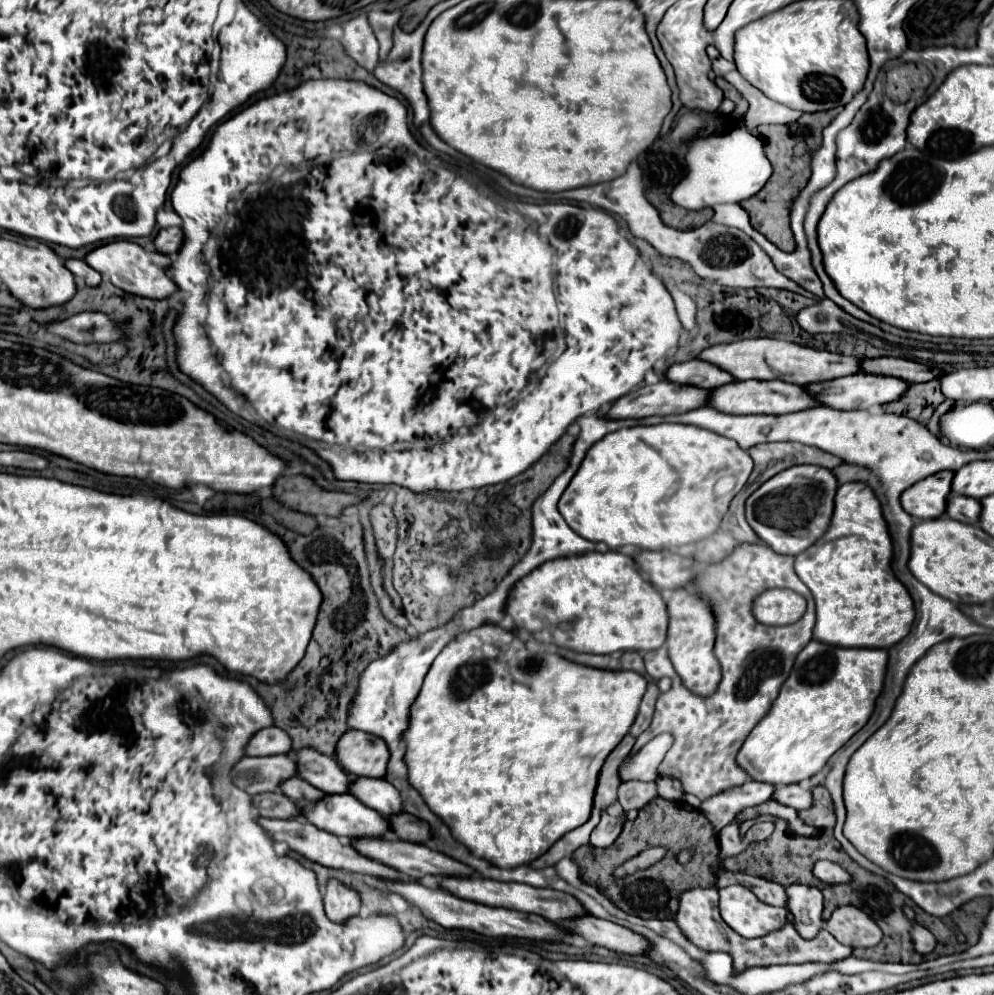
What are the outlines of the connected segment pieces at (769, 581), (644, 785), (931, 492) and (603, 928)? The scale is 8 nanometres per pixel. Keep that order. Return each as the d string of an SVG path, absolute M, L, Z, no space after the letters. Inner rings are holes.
M748 542L738 544L724 560L696 568L694 580L686 586L686 590L706 600L714 612L716 618L714 654L720 658L724 674L720 690L710 698L700 698L682 686L678 674L672 674L674 676L672 688L664 694L660 694L656 682L652 682L648 684L648 690L642 698L630 734L638 736L632 748L632 752L636 752L642 744L652 740L654 736L670 732L674 736L674 746L666 754L664 764L660 766L660 774L680 780L684 792L694 794L700 800L706 800L712 794L718 794L732 786L740 786L748 780L748 774L740 770L740 766L736 764L736 754L744 744L746 736L750 734L750 730L770 710L800 650L812 640L814 600L810 590L802 584L802 580L794 572L794 556L782 556L770 550L770 546L748 544ZM768 588L790 588L808 598L808 608L804 618L788 626L760 624L752 614L752 604L754 598L758 598Z
M622 782L618 788L618 802L624 810L640 810L656 798L654 782Z
M940 472L912 484L900 496L902 508L912 518L920 518L920 520L930 520L930 518L940 516L950 496L952 478L954 478L952 472Z
M588 914L588 918L580 918L580 922L562 922L560 926L564 926L564 930L572 930L572 936L582 936L584 940L608 950L624 954L642 954L646 950L646 940L642 936L592 914Z

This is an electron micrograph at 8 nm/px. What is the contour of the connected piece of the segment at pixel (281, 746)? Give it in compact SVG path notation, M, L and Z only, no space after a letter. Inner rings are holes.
M268 726L258 730L248 744L244 746L246 756L270 756L270 754L286 754L292 748L292 740L284 730L276 726Z

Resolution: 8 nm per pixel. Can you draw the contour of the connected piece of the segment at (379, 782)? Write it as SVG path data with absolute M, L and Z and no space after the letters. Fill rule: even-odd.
M354 778L352 790L348 792L356 796L364 806L380 812L382 816L402 810L398 790L384 778Z

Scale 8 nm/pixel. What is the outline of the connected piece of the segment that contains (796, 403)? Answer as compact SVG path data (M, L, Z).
M742 380L742 382L730 382L728 386L718 386L708 396L708 406L726 412L726 414L786 414L786 412L798 412L804 408L818 406L818 402L812 400L804 392L802 386L788 384L788 382L762 382L762 380Z

